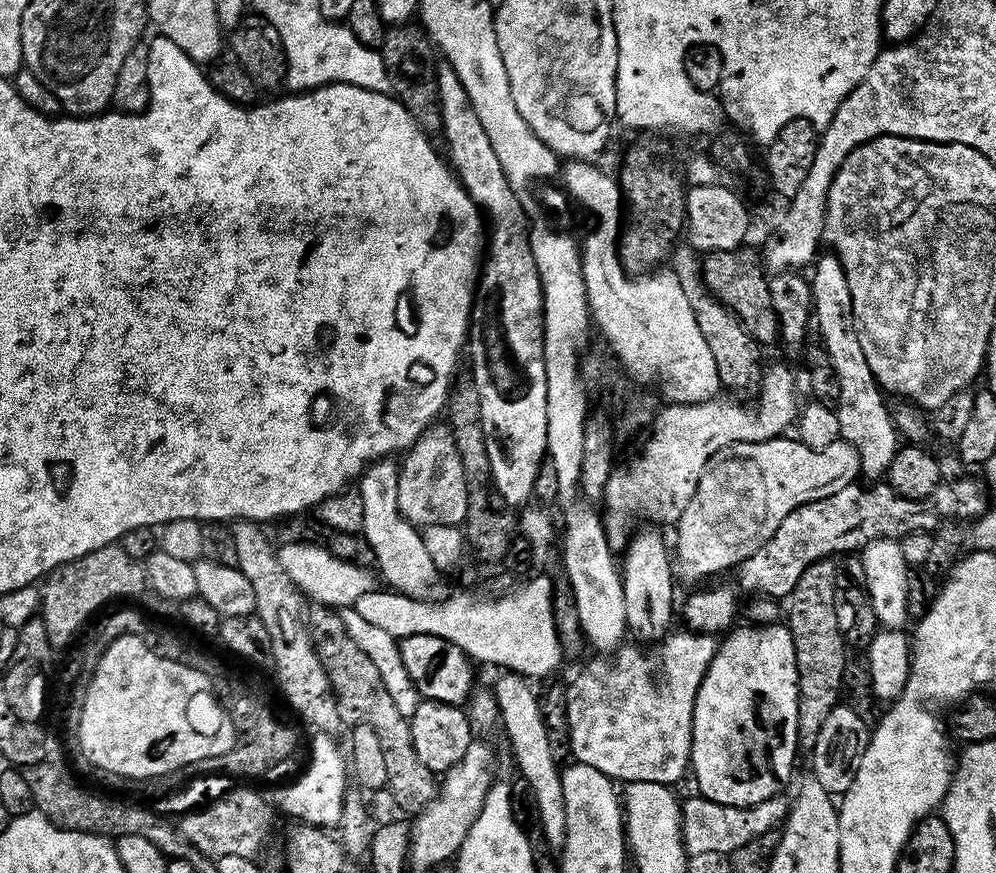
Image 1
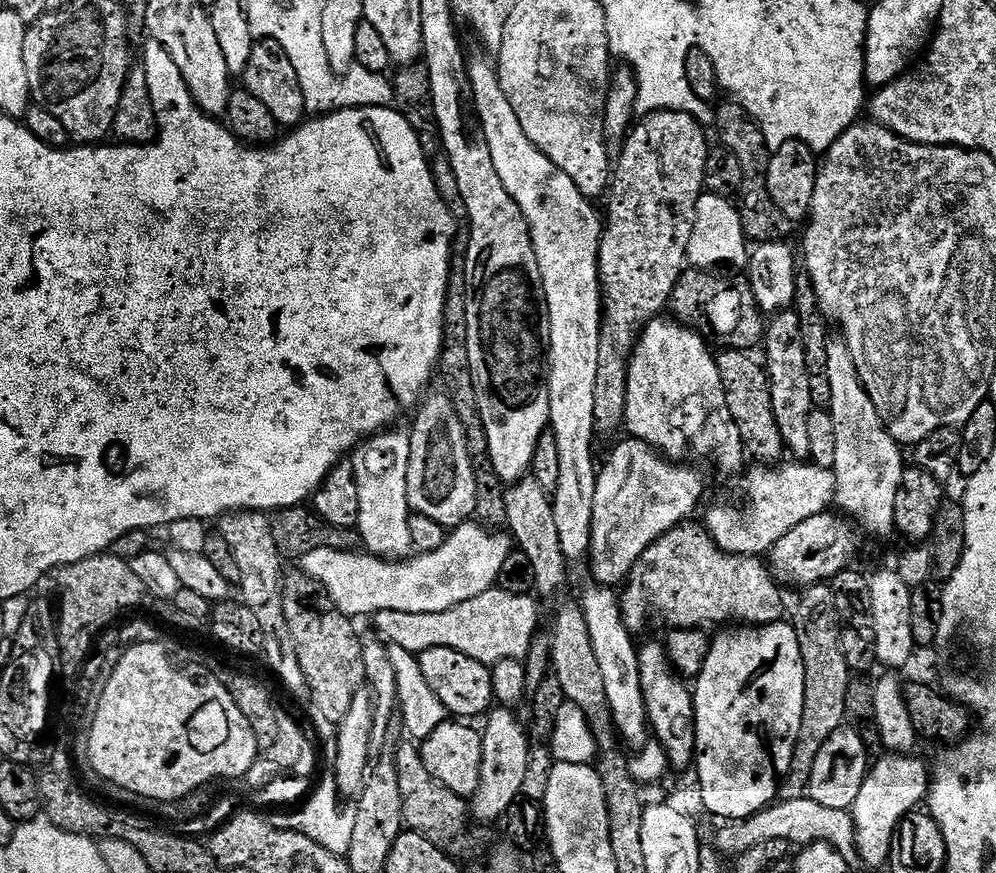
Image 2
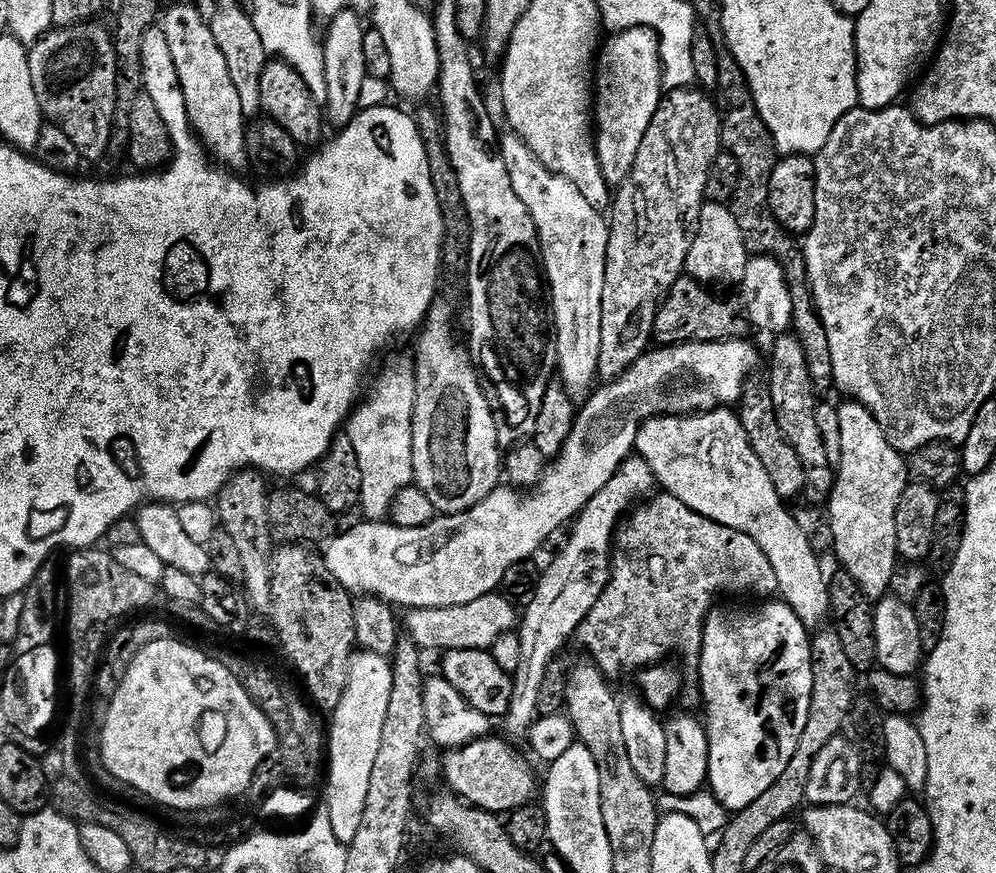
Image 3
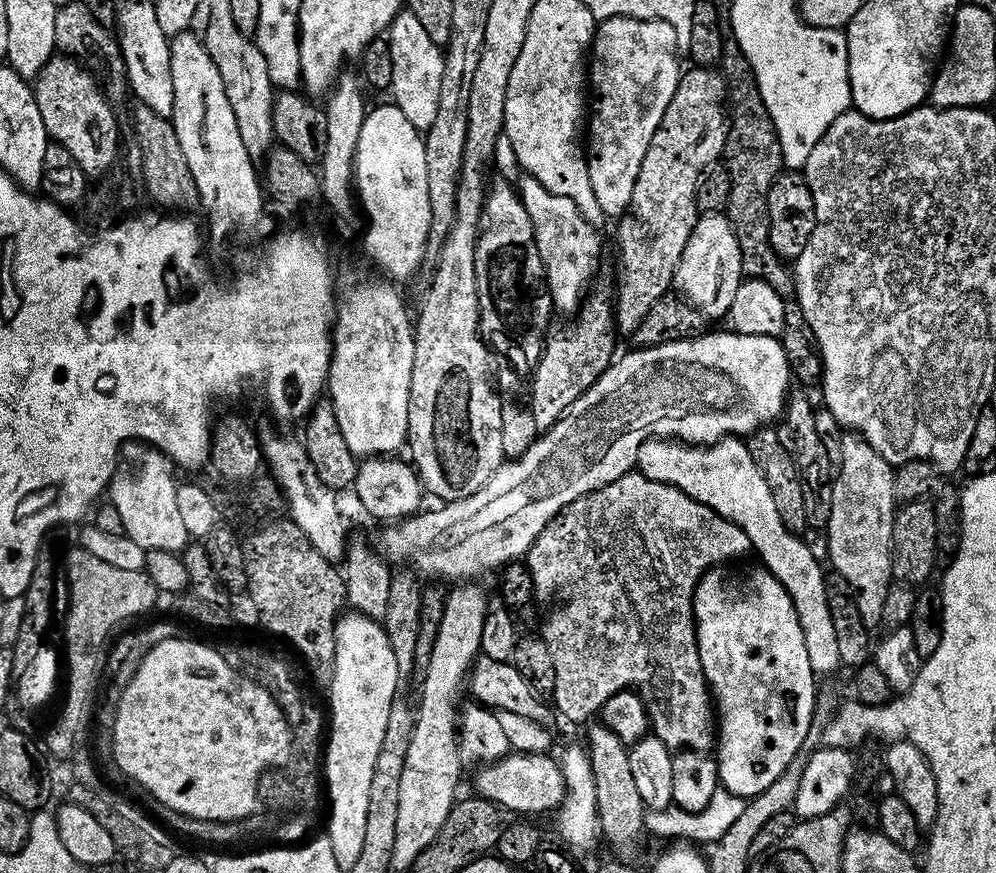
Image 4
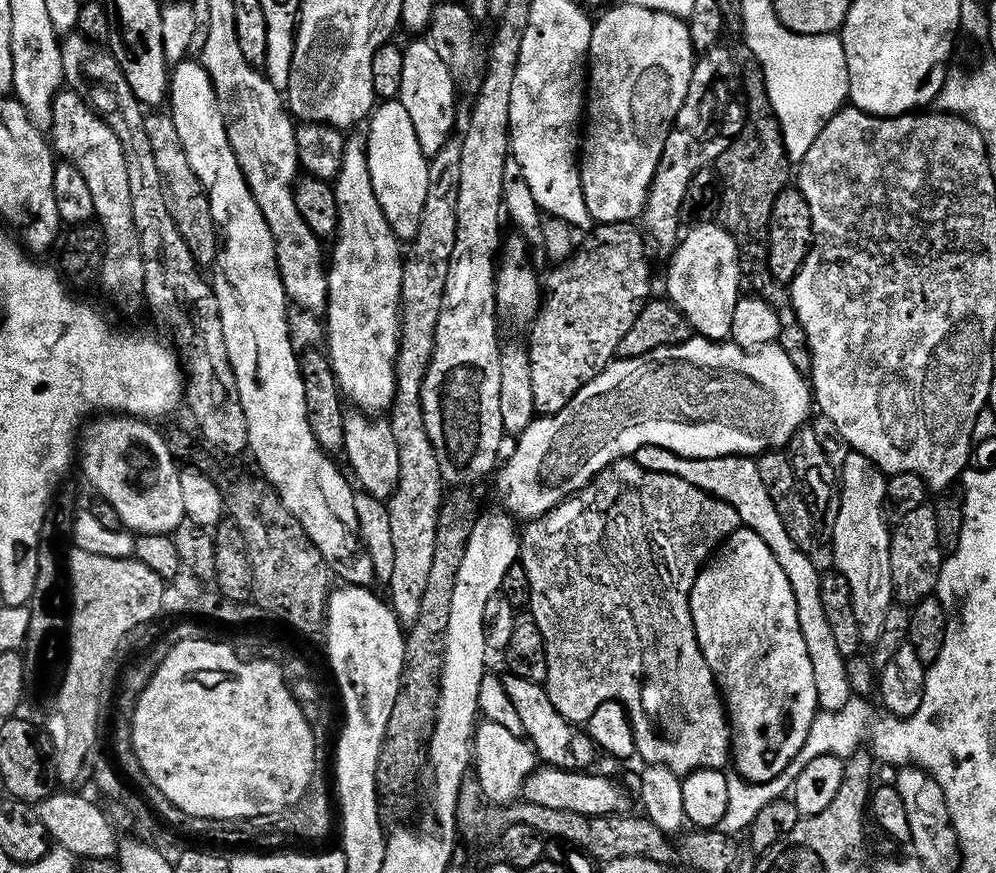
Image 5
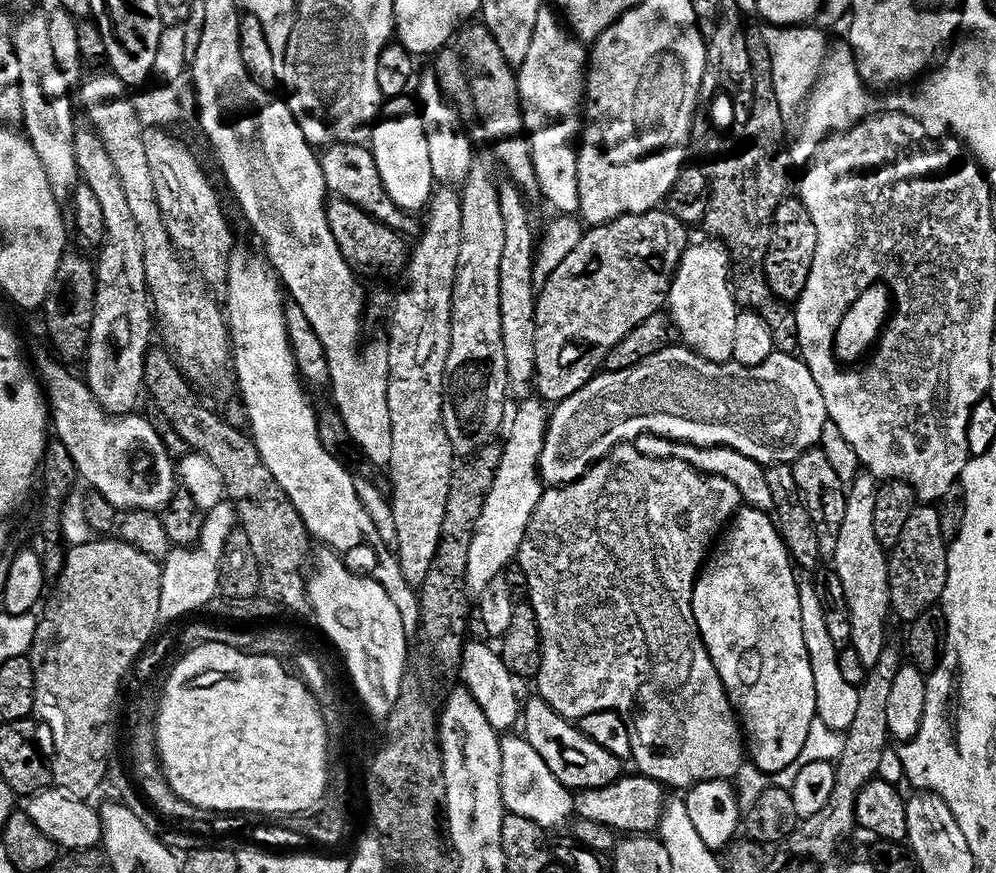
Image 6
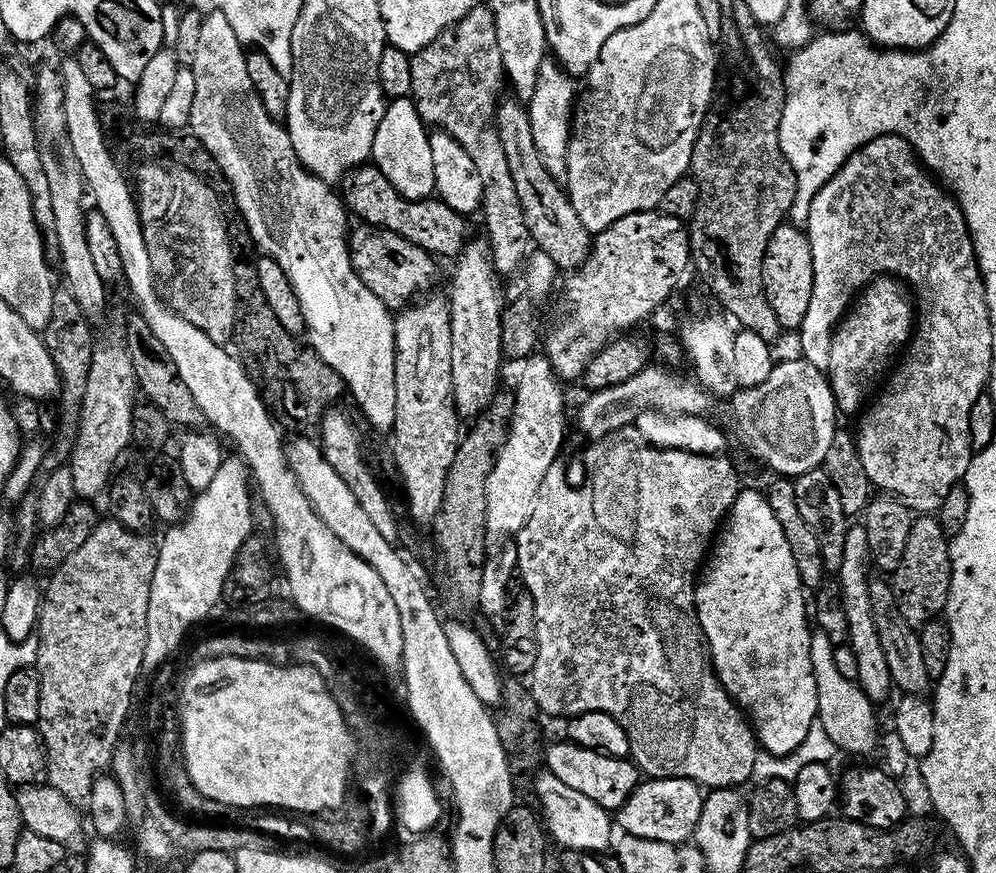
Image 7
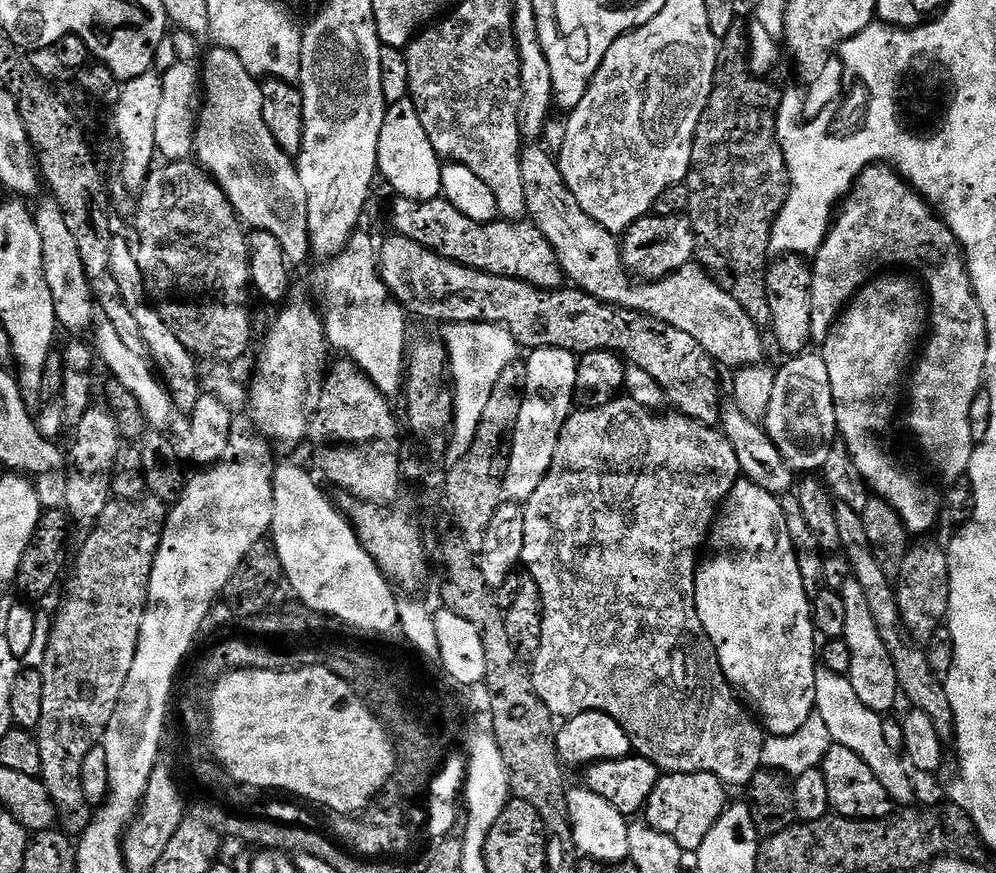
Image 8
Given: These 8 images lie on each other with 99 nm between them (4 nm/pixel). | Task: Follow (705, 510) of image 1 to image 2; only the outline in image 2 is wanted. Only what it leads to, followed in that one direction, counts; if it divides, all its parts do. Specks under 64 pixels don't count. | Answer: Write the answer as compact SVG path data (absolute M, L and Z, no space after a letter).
M791 462L792 464L777 463L775 466L745 467L739 474L733 475L728 489L721 494L708 508L708 513L702 517L702 523L714 538L714 542L722 550L733 552L739 556L763 557L771 553L776 545L798 522L812 518L814 514L829 511L836 502L836 474L831 468L823 468L813 462Z

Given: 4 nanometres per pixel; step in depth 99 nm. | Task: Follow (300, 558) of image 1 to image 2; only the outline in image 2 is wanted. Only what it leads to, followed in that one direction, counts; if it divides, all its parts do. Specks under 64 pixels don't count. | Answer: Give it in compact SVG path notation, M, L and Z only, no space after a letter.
M465 522L445 535L438 550L411 558L381 558L364 550L340 551L316 546L305 554L302 571L320 580L337 610L349 618L372 618L382 610L436 614L497 587L496 579L507 566L508 555L514 552L511 535L501 532L479 522Z

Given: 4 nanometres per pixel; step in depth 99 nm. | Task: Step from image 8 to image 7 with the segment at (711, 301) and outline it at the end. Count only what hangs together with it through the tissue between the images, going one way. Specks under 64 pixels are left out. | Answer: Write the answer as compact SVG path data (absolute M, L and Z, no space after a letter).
M505 99L499 105L497 123L500 129L500 146L506 150L506 162L510 162L510 174L514 178L514 187L518 189L518 198L522 198L524 225L537 249L544 251L557 263L559 271L571 274L579 270L588 261L590 255L590 234L574 210L572 197L546 170L538 146L534 146L534 130L530 126L528 109L519 99Z

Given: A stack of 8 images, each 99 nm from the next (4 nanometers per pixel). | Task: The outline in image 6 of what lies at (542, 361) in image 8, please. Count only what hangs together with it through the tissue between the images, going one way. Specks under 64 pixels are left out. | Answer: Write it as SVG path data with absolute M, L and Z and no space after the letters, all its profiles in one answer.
M529 398L519 407L516 417L513 420L511 417L507 429L508 441L502 444L502 462L496 471L494 486L486 498L486 506L478 518L478 526L470 544L468 586L476 594L484 592L494 578L505 575L504 567L519 557L534 510L546 491L540 478L540 461L548 438L550 412L545 401L539 398Z

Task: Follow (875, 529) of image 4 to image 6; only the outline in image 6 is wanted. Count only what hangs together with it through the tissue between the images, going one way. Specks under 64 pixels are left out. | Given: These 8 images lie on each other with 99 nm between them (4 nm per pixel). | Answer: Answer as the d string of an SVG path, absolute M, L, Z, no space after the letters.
M860 474L848 488L846 519L842 522L842 534L838 534L838 550L834 561L834 570L838 578L842 578L842 586L846 586L846 602L850 602L851 648L858 650L862 662L870 670L878 666L884 645L889 643L887 616L892 612L888 581L889 553L874 535L877 487L875 476Z

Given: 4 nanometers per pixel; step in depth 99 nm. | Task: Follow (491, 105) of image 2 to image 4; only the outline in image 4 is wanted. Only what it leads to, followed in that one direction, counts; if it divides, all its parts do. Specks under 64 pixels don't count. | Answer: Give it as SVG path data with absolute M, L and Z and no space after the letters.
M525 175L518 184L518 191L520 201L526 206L526 214L530 214L530 222L534 222L538 254L542 254L542 262L548 275L548 289L552 295L555 311L575 313L583 305L586 293L589 291L588 283L595 278L596 267L600 264L601 233L594 226L590 226L586 218L582 218L578 206L574 206L570 198L558 198L558 194L546 190L546 186L542 186L542 182L538 182L533 176Z

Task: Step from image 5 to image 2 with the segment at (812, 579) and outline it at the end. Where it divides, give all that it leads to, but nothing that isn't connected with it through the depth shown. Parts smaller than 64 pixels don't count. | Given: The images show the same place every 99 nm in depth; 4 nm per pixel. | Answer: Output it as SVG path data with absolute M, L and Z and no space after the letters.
M652 319L644 326L644 331L632 349L632 358L628 361L628 393L624 411L627 435L646 441L673 461L683 461L684 455L692 451L700 456L713 456L717 466L727 474L739 473L745 467L746 453L738 426L726 406L726 394L716 365L716 356L704 345L707 344L705 337L699 332L685 328L675 319L662 319Z

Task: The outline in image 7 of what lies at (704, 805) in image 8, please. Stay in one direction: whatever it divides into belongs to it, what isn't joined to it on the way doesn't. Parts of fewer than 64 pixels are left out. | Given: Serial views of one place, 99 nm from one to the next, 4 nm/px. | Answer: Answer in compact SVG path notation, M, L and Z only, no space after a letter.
M645 779L619 808L619 831L634 838L646 838L650 842L687 845L696 835L698 822L702 822L705 795L705 789L701 785L689 780Z

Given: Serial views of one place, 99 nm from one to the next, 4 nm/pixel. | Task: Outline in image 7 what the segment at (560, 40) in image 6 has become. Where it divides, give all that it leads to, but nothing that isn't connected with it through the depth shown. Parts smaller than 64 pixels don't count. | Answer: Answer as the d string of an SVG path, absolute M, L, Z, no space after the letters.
M546 59L538 74L538 90L527 105L530 126L534 130L534 146L538 146L538 154L542 154L546 170L550 170L553 178L561 182L568 179L568 147L572 141L572 121L578 107L576 84L577 81L555 59Z

